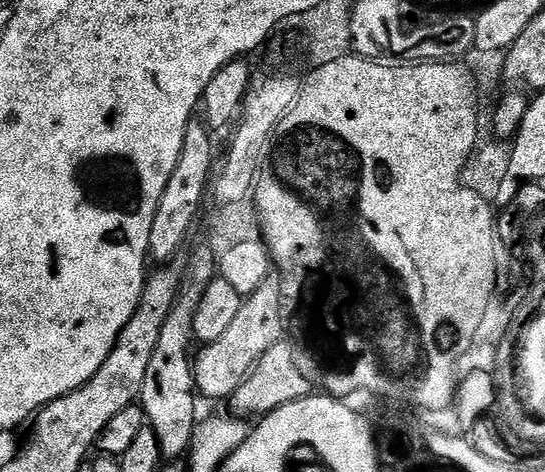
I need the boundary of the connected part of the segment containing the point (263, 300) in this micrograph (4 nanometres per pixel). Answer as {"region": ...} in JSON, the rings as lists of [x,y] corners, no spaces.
{"region":[[[297,267],[281,272],[285,273],[270,272],[266,281],[242,300],[239,315],[235,315],[231,327],[227,327],[223,339],[208,342],[202,348],[205,350],[196,354],[193,378],[197,381],[197,392],[202,398],[210,397],[213,401],[221,401],[224,397],[225,400],[232,398],[241,384],[249,378],[249,374],[256,369],[257,360],[288,334],[285,332],[301,305],[306,274]]]}

